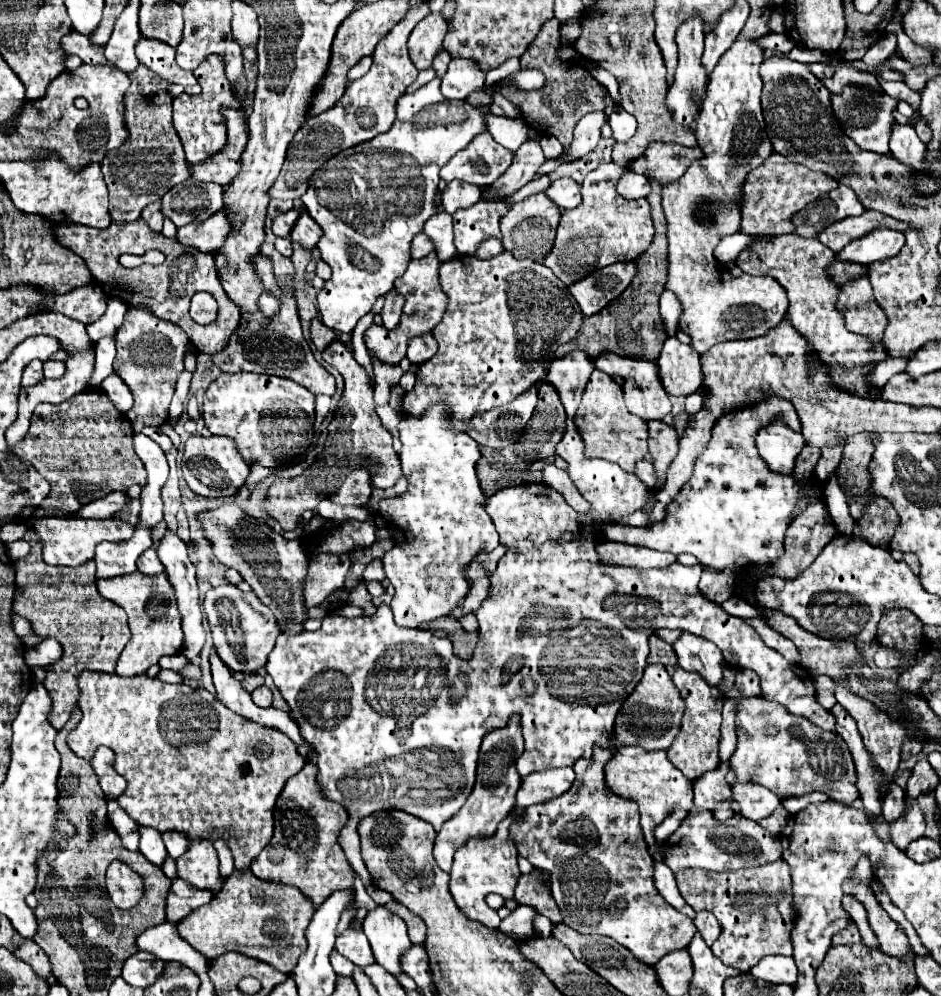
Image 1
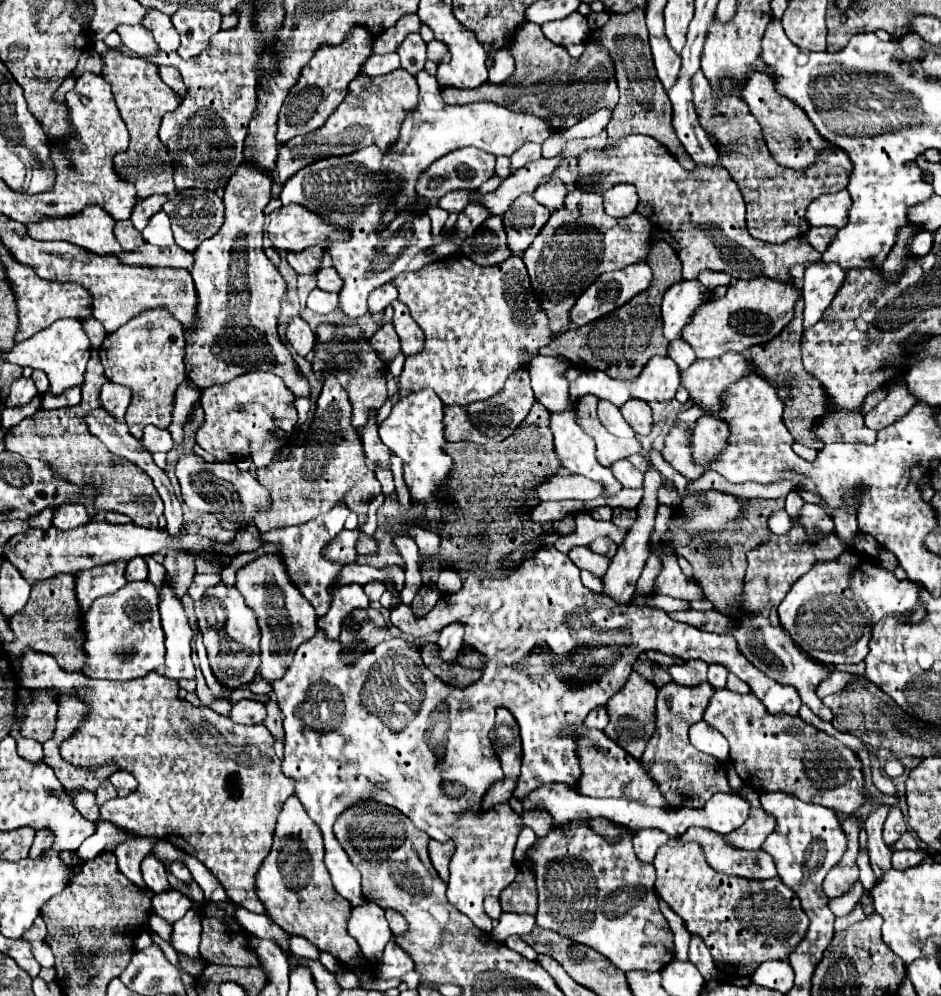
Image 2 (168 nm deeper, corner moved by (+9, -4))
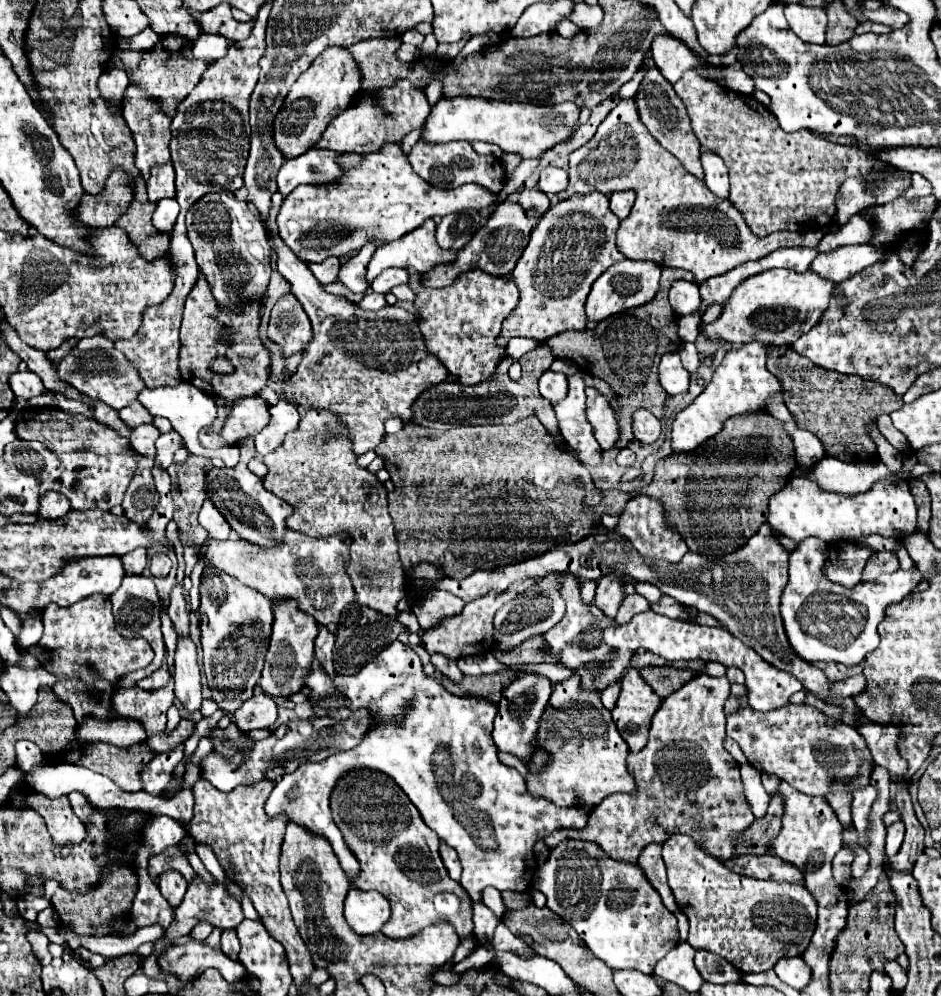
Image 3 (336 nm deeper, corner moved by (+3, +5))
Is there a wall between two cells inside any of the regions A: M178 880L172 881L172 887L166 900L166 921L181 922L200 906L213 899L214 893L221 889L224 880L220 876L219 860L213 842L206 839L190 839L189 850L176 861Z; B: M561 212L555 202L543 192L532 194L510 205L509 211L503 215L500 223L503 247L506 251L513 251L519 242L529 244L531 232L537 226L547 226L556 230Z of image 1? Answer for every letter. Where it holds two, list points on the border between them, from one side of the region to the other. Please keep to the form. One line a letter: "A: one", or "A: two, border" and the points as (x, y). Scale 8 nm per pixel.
A: two, border (178, 879), (187, 881), (196, 887), (210, 889), (213, 893)
B: one

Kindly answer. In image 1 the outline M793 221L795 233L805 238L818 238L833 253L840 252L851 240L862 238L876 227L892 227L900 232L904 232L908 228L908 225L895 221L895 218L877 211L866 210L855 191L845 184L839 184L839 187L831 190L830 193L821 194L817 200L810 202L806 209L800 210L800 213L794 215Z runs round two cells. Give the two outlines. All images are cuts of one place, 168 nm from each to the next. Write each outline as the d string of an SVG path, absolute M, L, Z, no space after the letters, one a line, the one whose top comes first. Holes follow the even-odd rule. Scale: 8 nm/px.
M839 184L830 193L824 193L794 215L795 233L805 238L816 238L819 231L844 218L861 216L866 209L855 191Z
M865 210L861 216L848 217L824 227L816 238L833 253L840 252L851 240L862 238L876 227L892 227L894 230L904 232L908 225L895 221L877 211Z

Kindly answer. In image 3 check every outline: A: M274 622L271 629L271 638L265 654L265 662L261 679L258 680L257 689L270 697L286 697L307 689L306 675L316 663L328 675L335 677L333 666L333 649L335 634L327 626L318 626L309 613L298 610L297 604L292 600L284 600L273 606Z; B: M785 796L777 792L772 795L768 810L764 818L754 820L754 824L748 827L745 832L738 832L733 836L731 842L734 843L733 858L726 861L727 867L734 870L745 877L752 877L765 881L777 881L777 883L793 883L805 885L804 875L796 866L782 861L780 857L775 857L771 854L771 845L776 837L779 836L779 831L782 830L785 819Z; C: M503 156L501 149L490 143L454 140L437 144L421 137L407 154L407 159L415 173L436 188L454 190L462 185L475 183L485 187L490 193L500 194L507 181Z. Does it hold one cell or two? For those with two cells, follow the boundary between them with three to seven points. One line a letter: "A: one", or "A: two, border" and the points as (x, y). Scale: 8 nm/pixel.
A: two, border (319, 626), (314, 640), (315, 662)
B: two, border (770, 854), (742, 854), (733, 858)
C: two, border (471, 142), (471, 146), (480, 154), (492, 154), (502, 158)

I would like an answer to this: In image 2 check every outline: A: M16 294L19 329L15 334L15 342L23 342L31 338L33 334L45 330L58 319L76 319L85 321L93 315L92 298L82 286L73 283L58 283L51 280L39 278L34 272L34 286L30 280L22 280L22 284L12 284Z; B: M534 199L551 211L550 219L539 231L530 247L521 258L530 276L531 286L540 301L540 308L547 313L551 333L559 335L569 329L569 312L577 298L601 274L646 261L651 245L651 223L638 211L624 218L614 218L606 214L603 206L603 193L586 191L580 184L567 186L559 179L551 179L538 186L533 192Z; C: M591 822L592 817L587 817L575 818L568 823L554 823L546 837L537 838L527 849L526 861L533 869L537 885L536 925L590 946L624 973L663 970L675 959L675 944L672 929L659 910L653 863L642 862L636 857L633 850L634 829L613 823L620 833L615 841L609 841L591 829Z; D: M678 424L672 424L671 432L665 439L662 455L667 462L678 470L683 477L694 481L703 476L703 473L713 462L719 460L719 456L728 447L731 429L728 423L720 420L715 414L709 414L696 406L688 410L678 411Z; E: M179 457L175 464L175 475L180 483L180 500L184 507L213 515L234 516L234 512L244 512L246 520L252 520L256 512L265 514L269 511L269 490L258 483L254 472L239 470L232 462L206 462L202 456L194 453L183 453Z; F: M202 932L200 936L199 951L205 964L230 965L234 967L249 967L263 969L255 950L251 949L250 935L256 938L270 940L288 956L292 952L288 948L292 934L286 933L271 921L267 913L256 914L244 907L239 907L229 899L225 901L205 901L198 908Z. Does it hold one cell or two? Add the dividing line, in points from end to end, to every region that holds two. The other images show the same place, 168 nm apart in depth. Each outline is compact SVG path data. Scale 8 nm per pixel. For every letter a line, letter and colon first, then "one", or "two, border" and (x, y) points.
A: one
B: two, border (570, 186), (563, 199), (564, 205), (562, 208), (551, 211)
C: one
D: two, border (709, 414), (702, 415), (694, 423), (690, 433), (691, 460), (705, 470)
E: one
F: two, border (239, 907), (235, 912), (237, 922), (249, 935)

